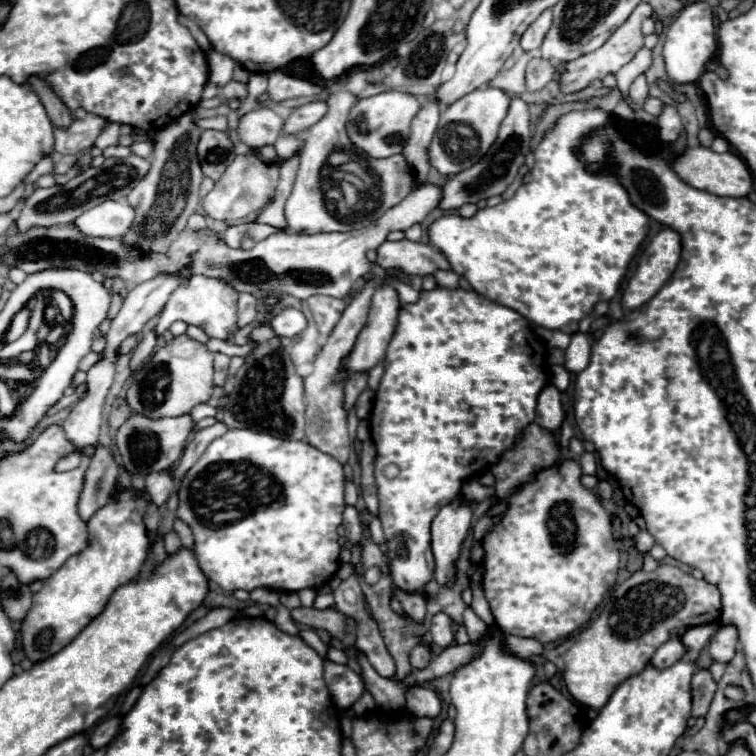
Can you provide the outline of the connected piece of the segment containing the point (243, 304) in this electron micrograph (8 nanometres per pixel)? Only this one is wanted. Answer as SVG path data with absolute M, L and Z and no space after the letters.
M239 294L237 304L237 328L251 324L257 318L257 298L251 294Z

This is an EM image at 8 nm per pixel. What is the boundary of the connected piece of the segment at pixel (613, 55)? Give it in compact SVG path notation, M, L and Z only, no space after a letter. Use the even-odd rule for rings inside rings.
M641 2L631 16L613 32L613 36L599 48L593 50L591 54L581 56L579 60L571 60L565 64L565 74L561 76L561 90L563 92L575 92L575 90L583 90L585 86L591 84L591 80L595 78L605 78L607 74L615 74L621 66L625 66L627 62L633 60L633 56L637 54L639 48L643 48L643 32L641 32L641 24L645 18L649 18L653 14L653 8L647 2Z

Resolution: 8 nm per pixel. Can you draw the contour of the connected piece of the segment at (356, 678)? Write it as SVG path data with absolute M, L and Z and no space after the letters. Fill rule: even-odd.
M328 659L324 660L323 679L333 702L343 710L351 708L365 692L365 684L357 672L353 672L349 666L335 664Z

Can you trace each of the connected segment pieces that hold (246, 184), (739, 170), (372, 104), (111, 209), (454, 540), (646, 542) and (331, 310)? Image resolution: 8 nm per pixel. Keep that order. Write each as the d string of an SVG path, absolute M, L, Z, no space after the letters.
M249 150L239 154L235 162L223 172L223 176L215 182L215 188L201 200L207 216L215 220L243 220L255 216L267 202L273 198L279 182L279 168L267 162L259 152Z
M697 146L697 148L689 148L685 150L685 154L677 156L673 160L673 170L679 174L679 178L683 178L687 184L711 192L715 196L729 196L729 198L743 198L751 192L753 186L753 178L751 172L747 168L747 164L733 152L723 152L717 154L711 148L705 146Z
M387 90L371 98L363 98L349 112L347 136L359 150L369 154L371 158L389 158L403 150L409 138L411 120L419 112L419 108L421 108L419 100L401 90Z
M107 200L83 212L75 220L75 224L85 234L91 234L97 238L119 238L125 232L129 232L129 228L133 226L133 220L135 220L135 210L127 200L123 202Z
M457 498L451 506L443 506L431 526L433 554L435 554L435 580L439 586L453 586L457 572L455 562L461 552L461 544L471 528L471 504L465 498Z
M639 530L639 534L635 538L631 538L631 544L639 550L639 552L647 552L651 550L651 546L655 544L655 540L651 538L651 534L647 530Z
M311 296L307 300L311 312L313 312L313 318L315 318L315 324L317 324L317 330L323 338L327 338L335 324L339 322L343 310L345 310L345 300L341 298L331 298L331 296Z

